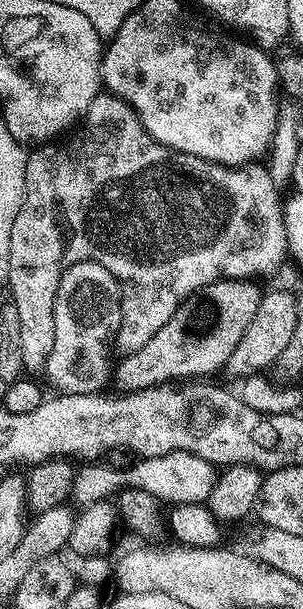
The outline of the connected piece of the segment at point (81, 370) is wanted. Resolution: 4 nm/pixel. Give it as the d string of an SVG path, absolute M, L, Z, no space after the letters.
M77 262L66 267L57 286L55 336L44 367L44 375L56 389L66 393L63 395L77 398L99 393L108 382L110 370L102 370L102 366L110 366L106 342L119 326L120 297L117 280L99 262Z

